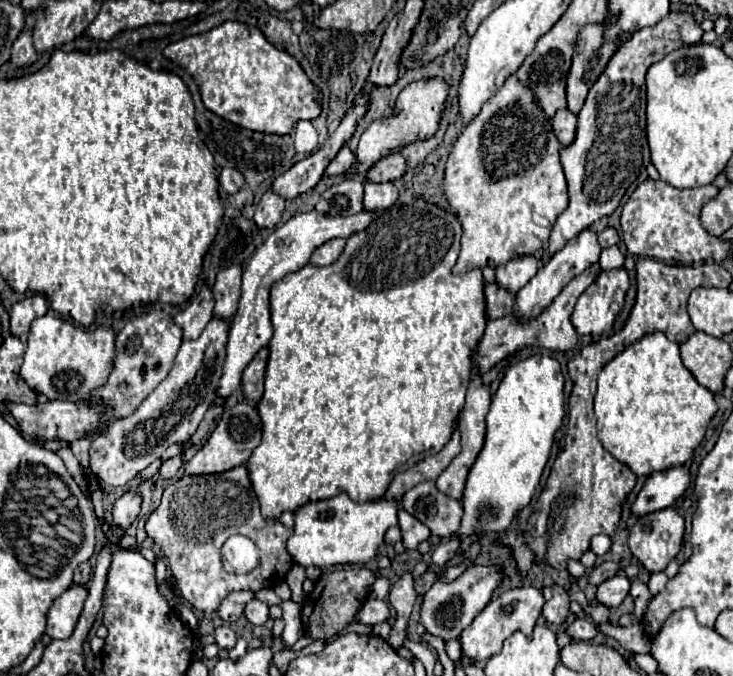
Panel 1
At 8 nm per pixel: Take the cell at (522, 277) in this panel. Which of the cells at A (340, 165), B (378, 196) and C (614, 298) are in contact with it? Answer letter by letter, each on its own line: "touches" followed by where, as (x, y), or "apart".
A: apart
B: apart
C: apart

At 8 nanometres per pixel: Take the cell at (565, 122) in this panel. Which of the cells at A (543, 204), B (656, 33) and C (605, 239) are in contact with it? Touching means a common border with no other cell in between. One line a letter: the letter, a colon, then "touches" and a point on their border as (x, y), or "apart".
A: touches (555, 134)
B: touches (575, 132)
C: apart

